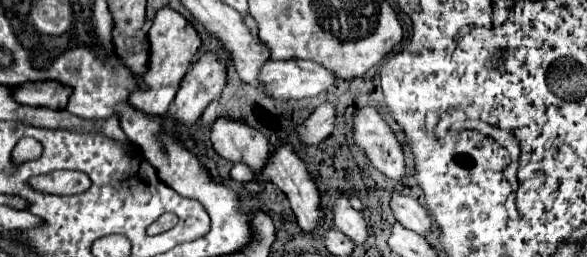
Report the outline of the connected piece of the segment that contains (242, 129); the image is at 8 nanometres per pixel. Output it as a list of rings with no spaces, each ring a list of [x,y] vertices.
[[[216,118],[212,124],[214,150],[228,162],[244,162],[254,174],[262,172],[270,160],[268,140],[244,122]]]

